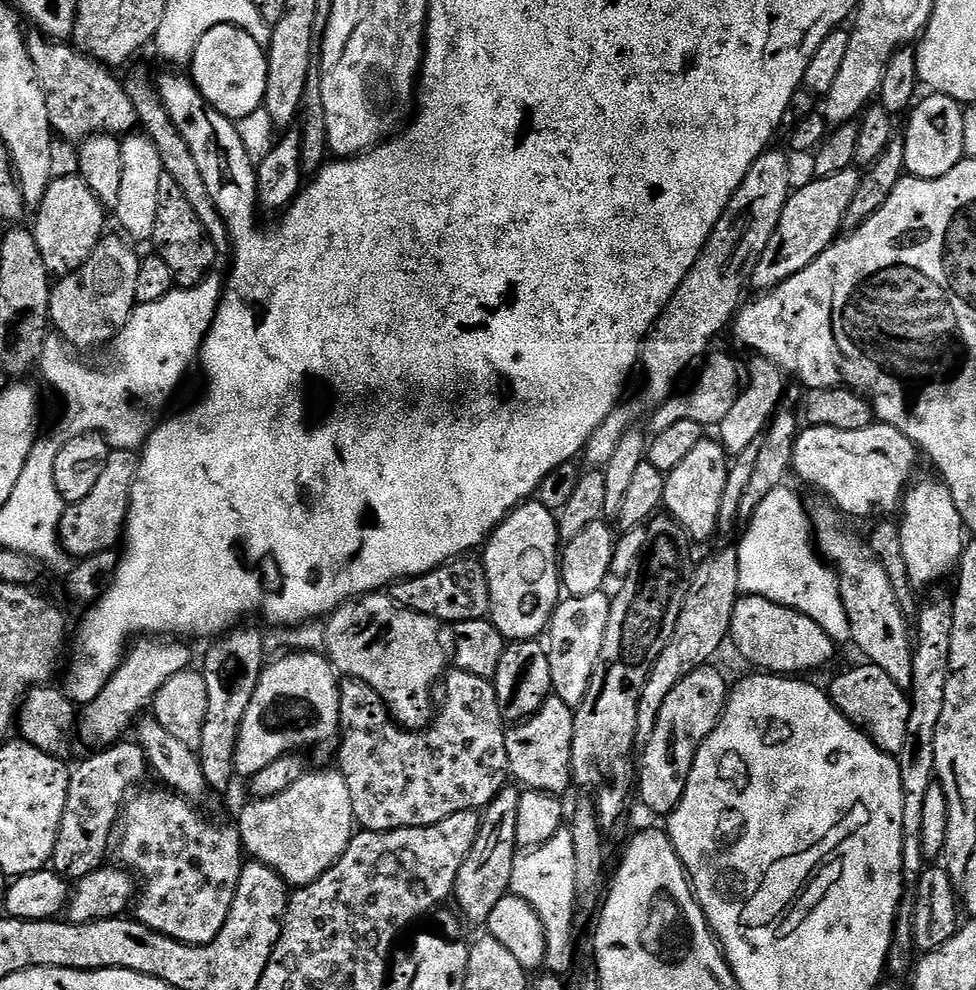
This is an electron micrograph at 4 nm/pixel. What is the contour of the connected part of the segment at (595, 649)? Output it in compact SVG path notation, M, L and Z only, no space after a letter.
M601 590L594 594L568 596L557 604L552 621L546 629L546 647L550 658L550 678L554 695L562 698L570 707L576 709L582 702L586 690L590 686L590 678L594 674L594 666L598 662L598 654L602 654L602 638L606 638L606 622L610 622L610 606L612 596Z

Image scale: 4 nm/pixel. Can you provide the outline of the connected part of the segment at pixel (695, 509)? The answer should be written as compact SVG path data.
M705 438L666 473L664 478L663 507L667 515L679 524L689 541L708 540L717 535L718 506L722 506L722 490L726 490L726 474L730 463L729 455L719 439Z

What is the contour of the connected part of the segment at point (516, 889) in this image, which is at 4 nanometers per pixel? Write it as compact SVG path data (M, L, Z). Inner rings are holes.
M561 826L545 844L517 855L510 874L511 895L524 899L537 912L545 932L544 964L552 974L565 974L572 958L570 948L576 920L576 883L574 882L574 838L572 829Z

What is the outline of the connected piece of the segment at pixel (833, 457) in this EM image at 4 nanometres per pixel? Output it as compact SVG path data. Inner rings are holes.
M873 422L860 430L840 430L834 426L818 425L808 426L797 435L796 445L792 454L792 472L804 484L812 488L821 488L827 499L841 513L852 516L874 516L881 514L892 514L901 507L906 489L913 483L912 475L916 472L916 456L918 449L915 444L906 438L894 426Z

